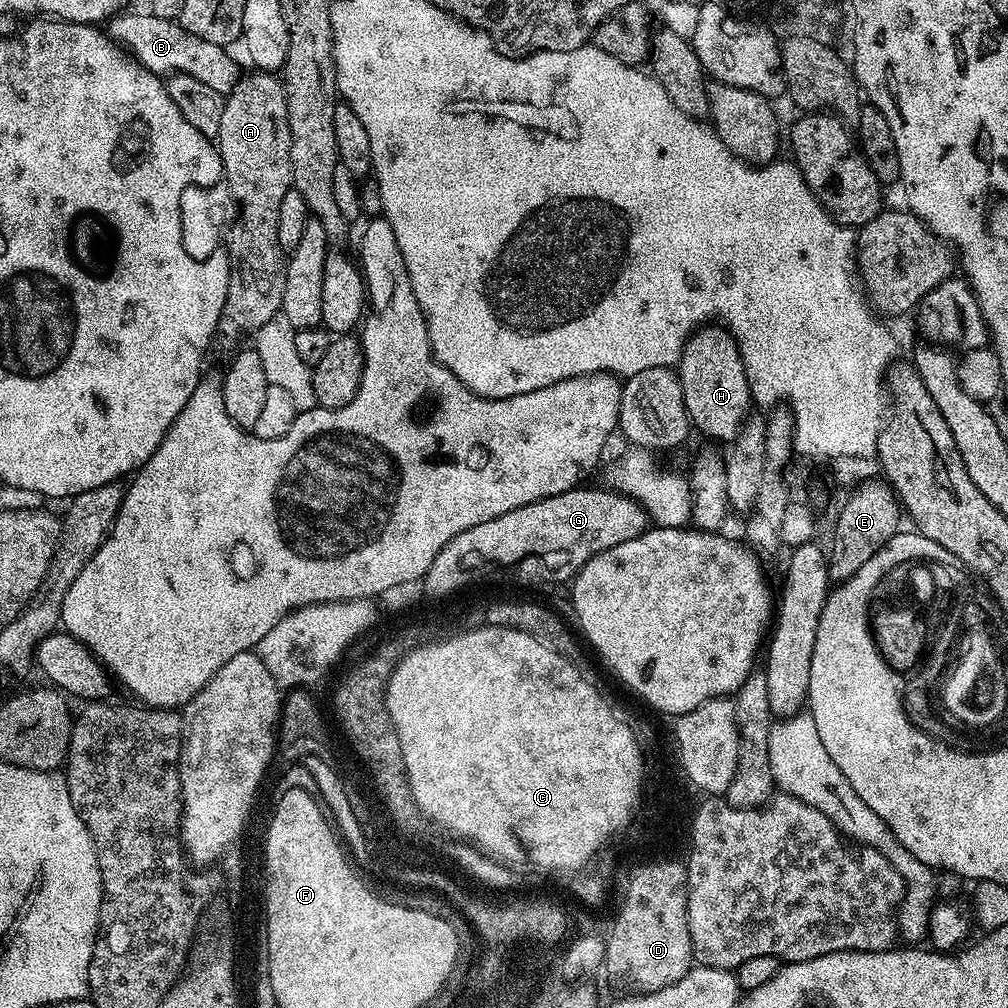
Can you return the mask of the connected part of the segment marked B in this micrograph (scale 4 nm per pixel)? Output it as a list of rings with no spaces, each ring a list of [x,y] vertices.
[[[144,12],[117,14],[107,21],[106,31],[115,44],[124,49],[133,60],[139,62],[143,68],[164,78],[169,74],[181,72],[193,76],[198,82],[210,86],[210,90],[227,94],[241,79],[242,71],[232,61],[227,47],[206,42],[194,34],[190,34],[176,20],[158,18]]]

